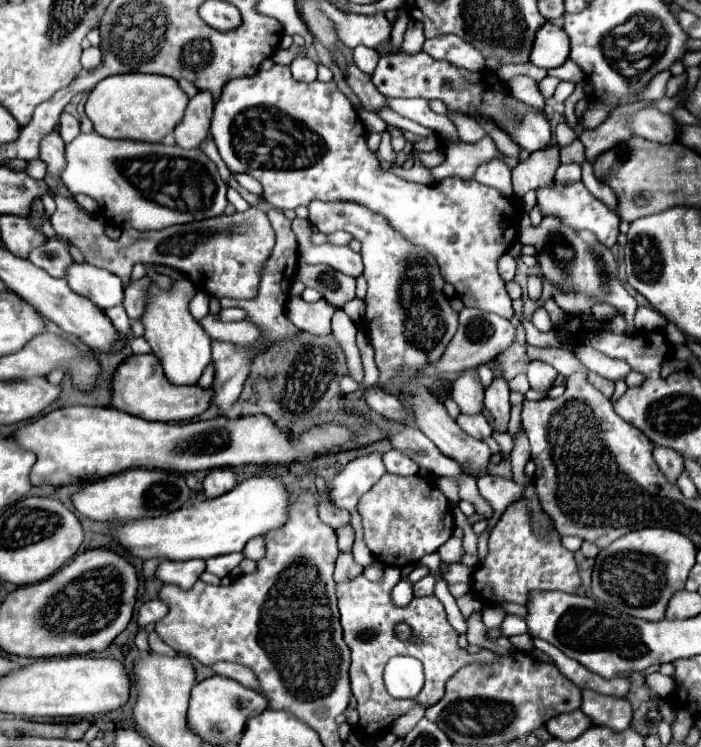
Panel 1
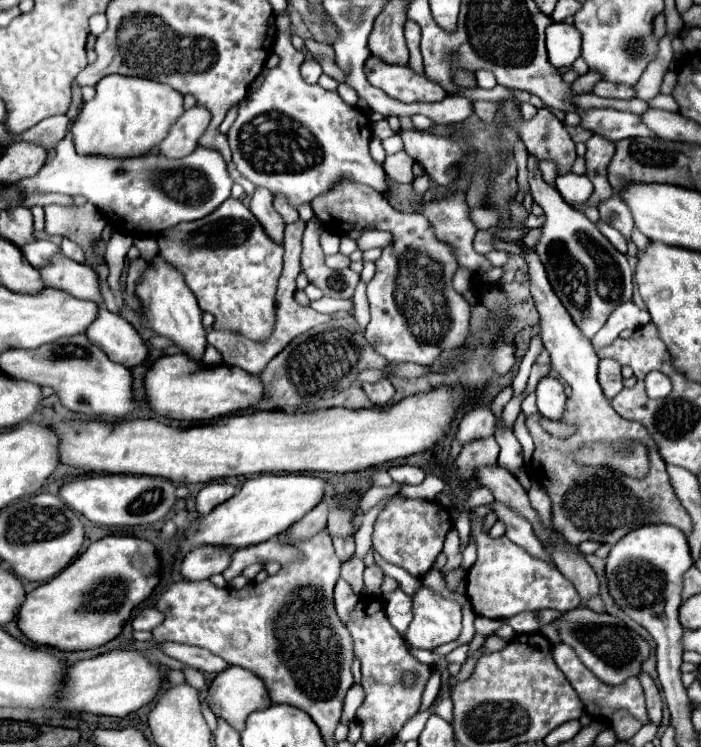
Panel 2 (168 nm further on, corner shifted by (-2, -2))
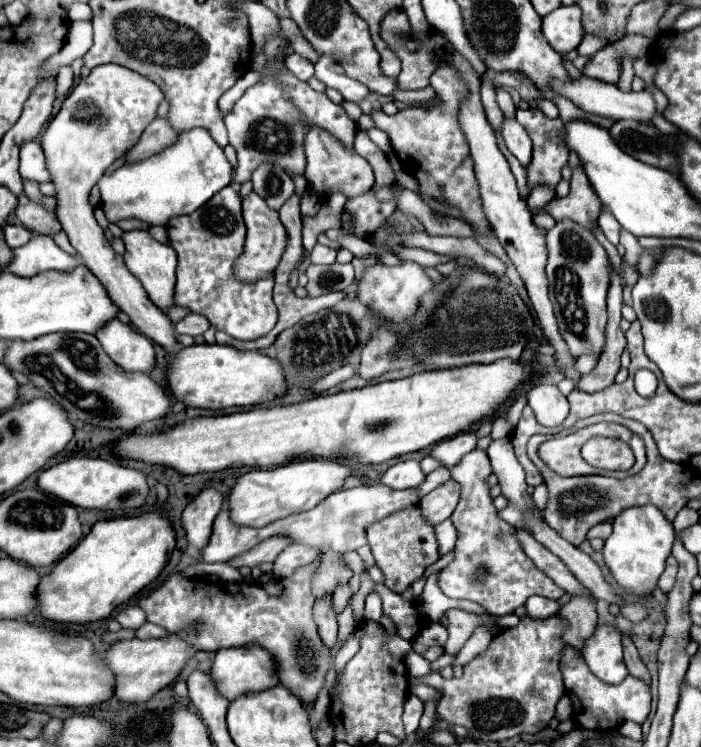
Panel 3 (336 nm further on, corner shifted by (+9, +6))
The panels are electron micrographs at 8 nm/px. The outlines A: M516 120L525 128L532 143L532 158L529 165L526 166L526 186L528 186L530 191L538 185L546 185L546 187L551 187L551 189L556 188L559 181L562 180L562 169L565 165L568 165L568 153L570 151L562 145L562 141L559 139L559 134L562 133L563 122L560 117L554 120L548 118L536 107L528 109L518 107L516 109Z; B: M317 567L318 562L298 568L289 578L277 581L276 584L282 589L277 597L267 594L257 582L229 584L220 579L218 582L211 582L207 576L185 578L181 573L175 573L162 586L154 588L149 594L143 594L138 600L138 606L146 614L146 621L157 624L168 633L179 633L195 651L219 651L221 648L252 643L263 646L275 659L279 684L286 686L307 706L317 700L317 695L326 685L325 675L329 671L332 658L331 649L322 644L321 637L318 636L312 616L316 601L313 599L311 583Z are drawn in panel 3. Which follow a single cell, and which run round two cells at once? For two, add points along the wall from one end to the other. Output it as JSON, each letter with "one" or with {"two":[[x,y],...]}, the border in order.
{"A":"one","B":"one"}

